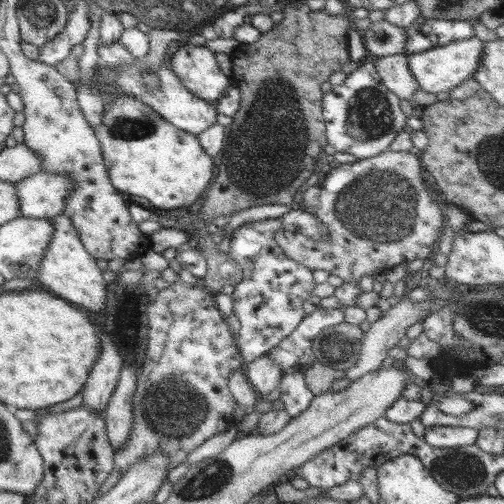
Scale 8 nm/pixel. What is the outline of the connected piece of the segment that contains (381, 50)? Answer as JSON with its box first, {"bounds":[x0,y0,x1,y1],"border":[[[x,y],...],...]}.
{"bounds":[361,20,405,58],"border":[[[386,20],[371,22],[371,26],[361,36],[369,55],[378,58],[403,54],[405,30],[393,26]]]}

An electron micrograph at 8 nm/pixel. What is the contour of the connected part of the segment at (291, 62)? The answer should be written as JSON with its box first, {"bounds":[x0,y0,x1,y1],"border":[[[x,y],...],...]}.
{"bounds":[191,2,350,295],"border":[[[294,2],[288,4],[284,10],[284,19],[279,24],[273,24],[273,30],[262,33],[260,39],[253,44],[238,44],[231,53],[232,84],[240,90],[240,108],[233,117],[232,128],[224,127],[224,152],[226,156],[220,162],[218,176],[208,186],[204,194],[204,203],[197,214],[196,222],[191,231],[196,246],[206,258],[208,272],[204,276],[206,289],[213,295],[221,293],[226,284],[235,286],[243,277],[241,267],[228,254],[224,254],[216,247],[217,238],[204,232],[202,227],[206,221],[213,222],[219,215],[228,218],[239,210],[260,206],[262,204],[292,204],[294,195],[305,187],[307,178],[316,170],[314,162],[318,154],[328,144],[325,138],[325,127],[322,113],[322,90],[320,85],[328,81],[334,72],[350,62],[348,52],[348,16],[350,10],[344,10],[337,16],[331,16],[326,10],[310,12],[306,4]]]}

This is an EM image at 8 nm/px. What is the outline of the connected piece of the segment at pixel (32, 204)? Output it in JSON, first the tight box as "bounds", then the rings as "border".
{"bounds":[16,172,74,218],"border":[[[42,172],[16,181],[16,198],[20,217],[54,218],[62,213],[66,197],[74,189],[74,182],[64,174]]]}

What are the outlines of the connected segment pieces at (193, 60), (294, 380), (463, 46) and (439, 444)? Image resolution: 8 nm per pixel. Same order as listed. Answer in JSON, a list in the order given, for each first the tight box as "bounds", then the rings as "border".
[{"bounds":[169,43,230,103],"border":[[[181,43],[169,65],[188,92],[213,103],[222,98],[230,84],[214,55],[204,46]]]},{"bounds":[279,364,314,418],"border":[[[296,364],[283,371],[280,386],[279,407],[296,418],[308,408],[314,394],[308,390],[304,380],[304,366]]]},{"bounds":[408,35,484,94],"border":[[[476,35],[466,40],[458,40],[444,47],[435,47],[425,52],[418,52],[408,56],[408,65],[412,75],[420,83],[420,89],[437,94],[438,92],[449,92],[460,82],[472,78],[474,72],[478,71],[484,57],[484,42]]]},{"bounds":[424,426,477,448],"border":[[[428,426],[424,430],[424,440],[436,448],[450,448],[476,444],[477,430],[460,426]]]}]

